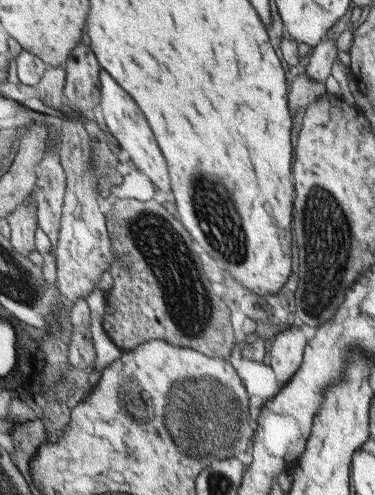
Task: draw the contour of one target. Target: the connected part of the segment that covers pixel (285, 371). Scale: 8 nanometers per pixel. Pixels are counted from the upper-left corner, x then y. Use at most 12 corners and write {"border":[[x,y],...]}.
{"border":[[303,326],[274,335],[269,367],[276,387],[300,367],[307,339]]}

